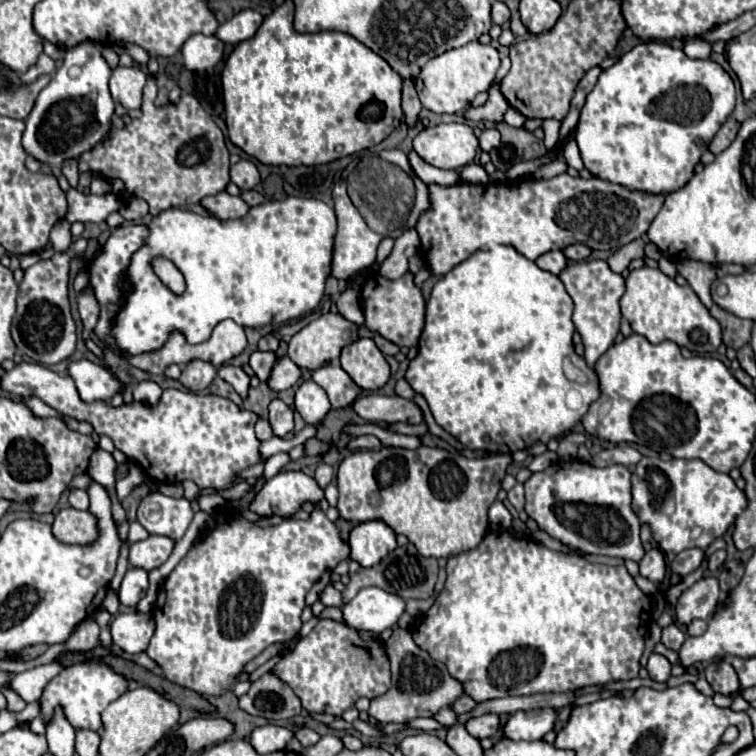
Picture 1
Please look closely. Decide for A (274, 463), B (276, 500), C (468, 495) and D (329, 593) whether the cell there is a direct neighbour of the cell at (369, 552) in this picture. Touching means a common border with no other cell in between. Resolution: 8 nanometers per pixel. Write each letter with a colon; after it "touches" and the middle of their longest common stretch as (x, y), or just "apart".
A: apart
B: apart
C: touches (381, 521)
D: apart

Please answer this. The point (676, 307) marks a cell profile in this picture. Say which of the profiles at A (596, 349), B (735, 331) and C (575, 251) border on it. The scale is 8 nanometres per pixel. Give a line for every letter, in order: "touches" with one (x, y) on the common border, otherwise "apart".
A: touches (619, 300)
B: touches (718, 322)
C: apart

